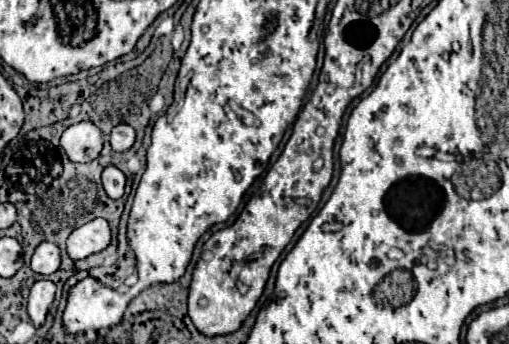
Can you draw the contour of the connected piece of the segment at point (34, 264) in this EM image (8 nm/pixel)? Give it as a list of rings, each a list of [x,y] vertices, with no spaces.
[[[41,242],[35,248],[35,254],[31,258],[31,268],[37,274],[49,276],[53,272],[57,272],[61,266],[61,254],[59,254],[59,246],[53,242]]]

